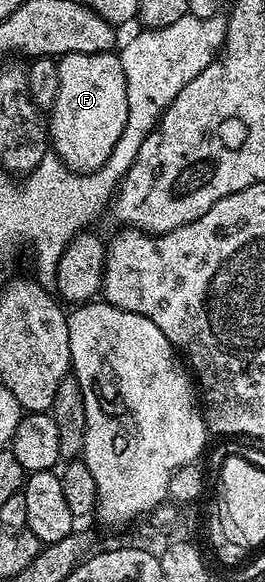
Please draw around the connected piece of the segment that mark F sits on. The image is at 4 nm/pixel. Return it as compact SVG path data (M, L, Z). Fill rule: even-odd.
M116 52L107 53L66 53L57 61L59 89L55 103L47 113L47 137L52 152L70 171L87 174L101 169L103 163L115 149L123 127L127 125L127 83L123 75L120 56Z

